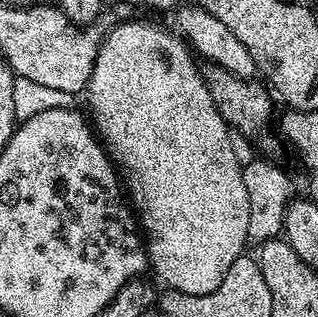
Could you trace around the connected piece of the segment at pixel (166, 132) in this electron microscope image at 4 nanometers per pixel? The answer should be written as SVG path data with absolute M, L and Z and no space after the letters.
M129 20L126 24L111 29L109 33L107 31L104 33L101 46L97 50L97 64L93 68L87 89L90 112L88 115L91 117L91 124L95 129L97 139L104 146L105 153L113 161L120 179L127 189L128 199L131 201L131 207L145 237L150 269L167 284L165 286L168 289L198 296L199 294L209 294L222 284L227 270L231 268L235 258L244 253L246 249L244 246L248 245L247 187L243 184L243 160L237 157L237 152L233 149L233 140L229 137L231 129L219 114L219 110L211 98L211 90L205 84L202 69L200 67L197 69L193 65L195 56L190 45L180 35L170 32L165 28L160 28L157 24L148 24L145 20Z

